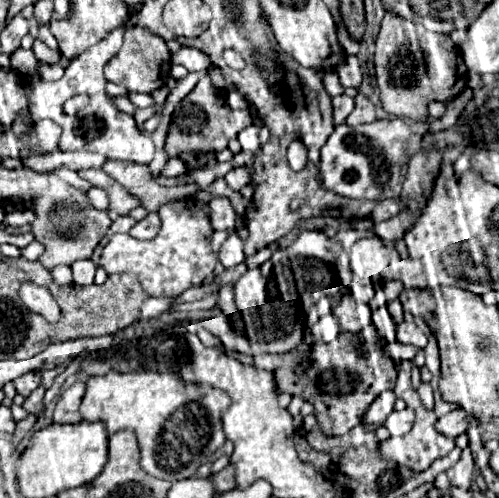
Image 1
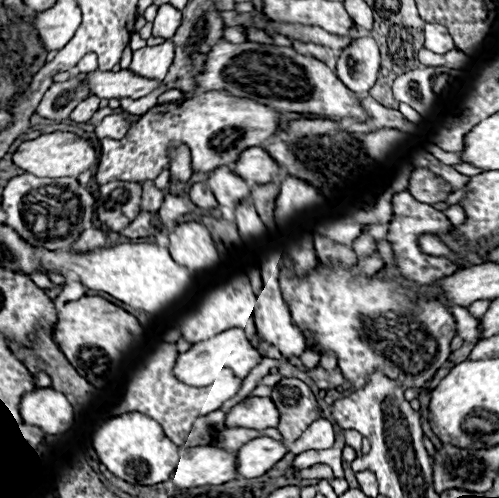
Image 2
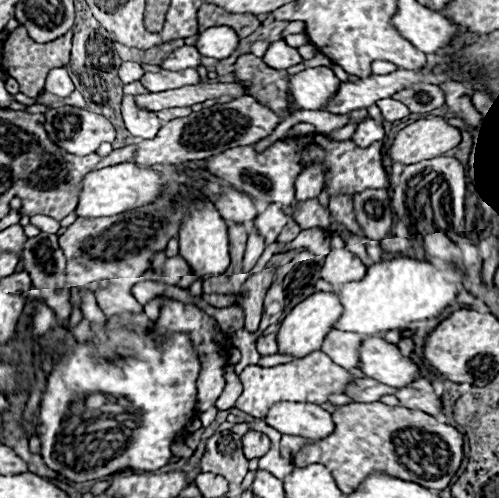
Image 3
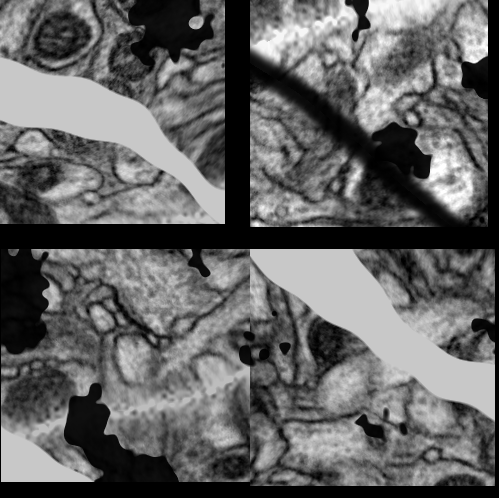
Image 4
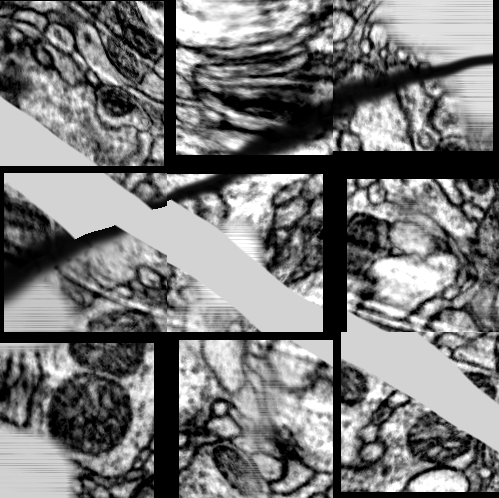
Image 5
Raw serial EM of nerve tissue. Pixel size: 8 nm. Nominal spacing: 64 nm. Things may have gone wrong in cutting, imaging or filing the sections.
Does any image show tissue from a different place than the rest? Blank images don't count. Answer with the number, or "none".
1

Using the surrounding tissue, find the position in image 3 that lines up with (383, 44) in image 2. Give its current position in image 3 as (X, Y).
(113, 95)

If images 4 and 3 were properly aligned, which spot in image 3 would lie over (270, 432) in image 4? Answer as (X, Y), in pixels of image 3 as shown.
(232, 374)

